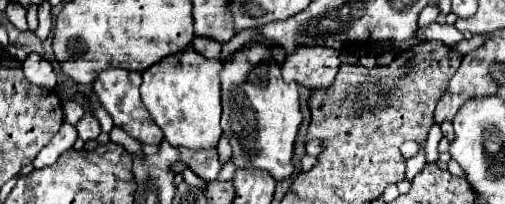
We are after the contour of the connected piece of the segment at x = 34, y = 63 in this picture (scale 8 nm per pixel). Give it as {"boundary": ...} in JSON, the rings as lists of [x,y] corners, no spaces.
{"boundary":[[[31,52],[27,56],[27,60],[23,62],[23,72],[25,72],[27,80],[35,86],[43,86],[43,88],[51,90],[57,84],[57,78],[55,78],[55,72],[53,72],[51,64],[35,52]]]}

